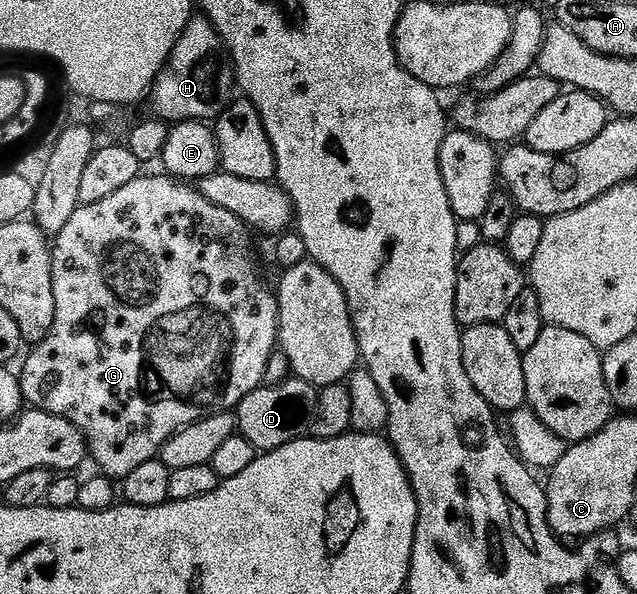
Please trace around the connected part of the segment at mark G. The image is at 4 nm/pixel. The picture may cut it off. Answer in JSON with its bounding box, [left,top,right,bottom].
[20,176,279,480]

